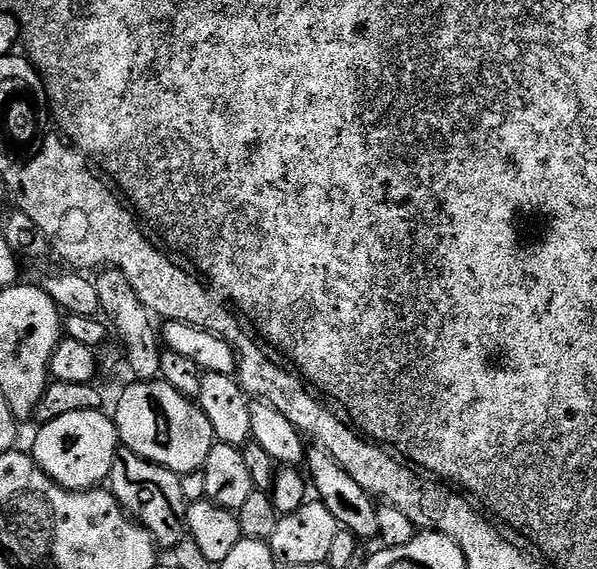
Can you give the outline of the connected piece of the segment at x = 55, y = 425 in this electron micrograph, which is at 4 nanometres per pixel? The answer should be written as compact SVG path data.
M77 410L74 414L62 414L62 418L54 418L54 422L39 425L40 433L30 447L30 455L36 465L56 484L61 484L73 492L82 492L89 488L103 485L110 474L110 466L114 466L114 454L121 447L120 436L116 432L116 421L104 410Z

